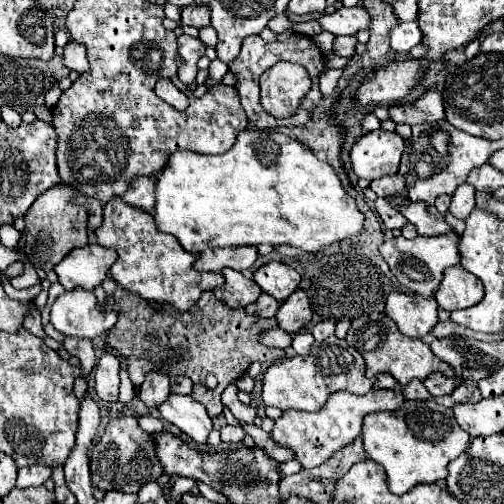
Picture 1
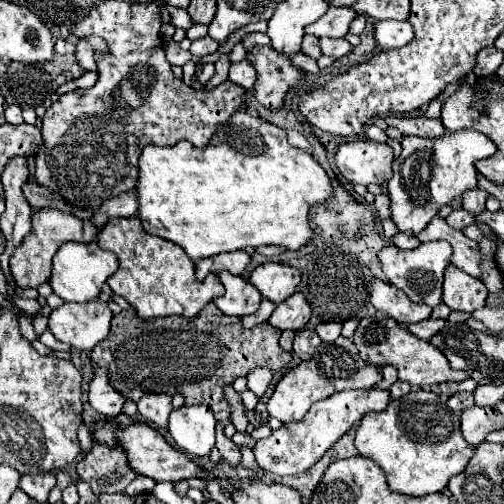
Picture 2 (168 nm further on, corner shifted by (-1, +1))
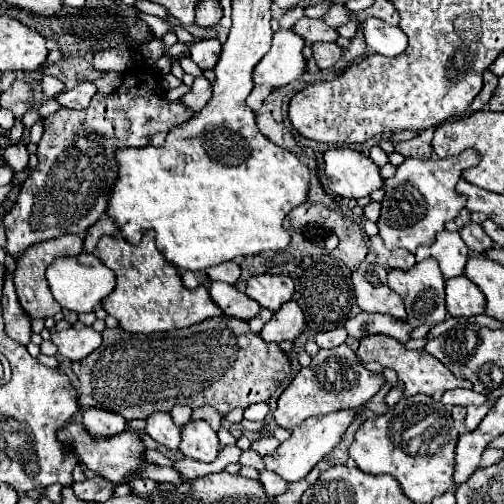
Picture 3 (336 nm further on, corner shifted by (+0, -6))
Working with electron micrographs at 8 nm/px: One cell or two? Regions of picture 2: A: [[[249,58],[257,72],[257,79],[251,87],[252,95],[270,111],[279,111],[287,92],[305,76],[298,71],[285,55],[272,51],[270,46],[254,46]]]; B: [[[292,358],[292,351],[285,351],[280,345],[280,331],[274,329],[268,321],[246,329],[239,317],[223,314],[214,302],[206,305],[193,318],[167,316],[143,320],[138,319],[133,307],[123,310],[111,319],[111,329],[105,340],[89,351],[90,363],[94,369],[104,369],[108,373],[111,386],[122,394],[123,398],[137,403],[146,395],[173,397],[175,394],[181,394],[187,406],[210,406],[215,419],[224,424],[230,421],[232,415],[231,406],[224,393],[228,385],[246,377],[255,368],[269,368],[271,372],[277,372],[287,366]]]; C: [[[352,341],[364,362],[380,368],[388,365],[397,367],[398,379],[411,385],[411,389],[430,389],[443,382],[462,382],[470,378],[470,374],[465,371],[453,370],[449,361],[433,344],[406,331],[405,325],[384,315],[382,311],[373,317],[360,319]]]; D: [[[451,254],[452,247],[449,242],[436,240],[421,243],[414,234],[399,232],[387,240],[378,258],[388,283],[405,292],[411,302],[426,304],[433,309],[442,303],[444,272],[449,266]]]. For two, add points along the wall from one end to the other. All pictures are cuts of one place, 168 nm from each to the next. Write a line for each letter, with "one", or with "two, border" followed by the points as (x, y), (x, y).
A: one
B: one
C: one
D: two, border (421, 243), (413, 249), (402, 249), (387, 244)

